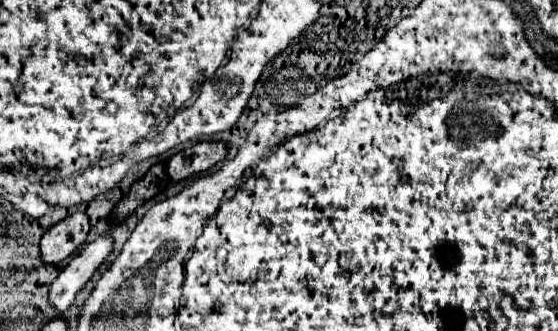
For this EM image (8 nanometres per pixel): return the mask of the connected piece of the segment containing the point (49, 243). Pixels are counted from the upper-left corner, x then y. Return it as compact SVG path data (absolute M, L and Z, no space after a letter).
M76 212L72 216L66 216L58 224L46 230L46 234L40 240L40 252L42 260L46 264L58 264L64 258L68 258L74 250L78 250L88 236L90 222L84 212Z

